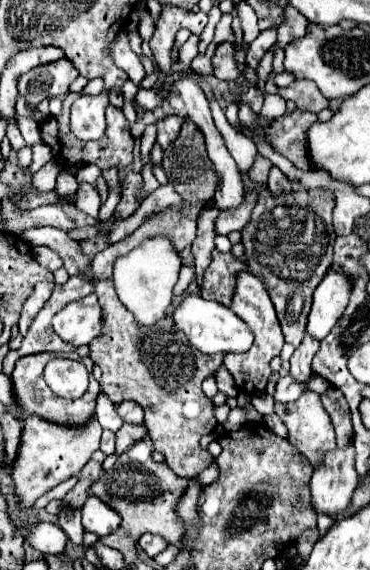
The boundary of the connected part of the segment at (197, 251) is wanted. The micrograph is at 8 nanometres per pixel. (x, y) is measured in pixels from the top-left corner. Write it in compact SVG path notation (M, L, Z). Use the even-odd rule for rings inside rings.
M214 207L214 209L202 211L200 217L198 217L198 233L196 233L196 239L192 243L192 255L194 255L194 269L196 269L198 287L202 287L204 271L208 269L212 251L216 249L216 245L214 245L214 237L216 237L214 221L216 221L218 213L220 213L218 207Z

